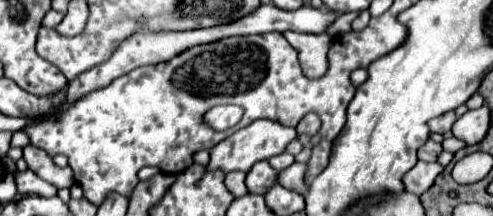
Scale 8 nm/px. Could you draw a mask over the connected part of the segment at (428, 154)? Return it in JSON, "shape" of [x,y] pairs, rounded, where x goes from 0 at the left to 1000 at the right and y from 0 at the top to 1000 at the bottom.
{"shape":[[[868,644],[852,690],[848,690],[848,736],[856,745],[884,745],[884,727],[892,718],[897,699],[897,671],[892,662],[880,662],[876,644]]]}

